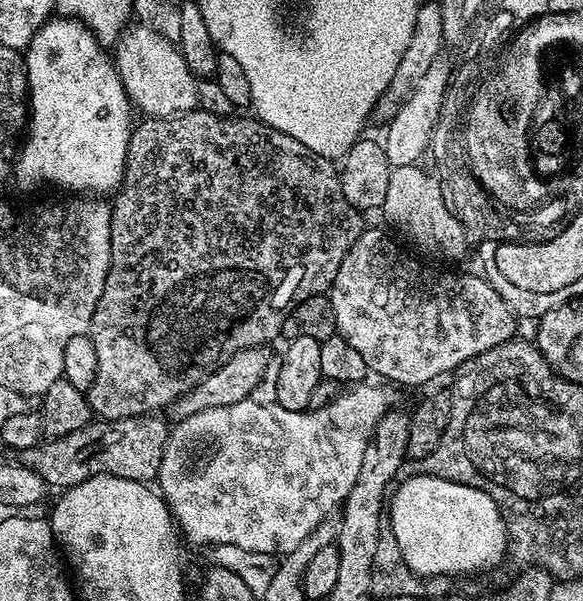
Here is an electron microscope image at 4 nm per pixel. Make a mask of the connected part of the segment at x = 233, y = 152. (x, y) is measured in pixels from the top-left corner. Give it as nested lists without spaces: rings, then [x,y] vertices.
[[[198,109],[170,119],[145,117],[136,124],[129,141],[125,176],[111,199],[113,220],[107,281],[103,285],[99,305],[95,305],[87,332],[89,340],[95,345],[95,355],[99,357],[97,376],[87,392],[90,409],[98,420],[112,421],[164,412],[181,395],[207,381],[215,369],[227,365],[235,353],[272,344],[272,339],[281,335],[286,317],[295,309],[295,305],[299,305],[299,301],[307,301],[307,297],[312,295],[326,294],[333,286],[339,265],[343,265],[343,257],[347,257],[351,245],[355,245],[361,236],[362,212],[351,205],[347,197],[343,197],[341,173],[334,160],[307,149],[307,145],[295,141],[295,137],[287,137],[287,133],[269,127],[256,117],[237,118]]]

